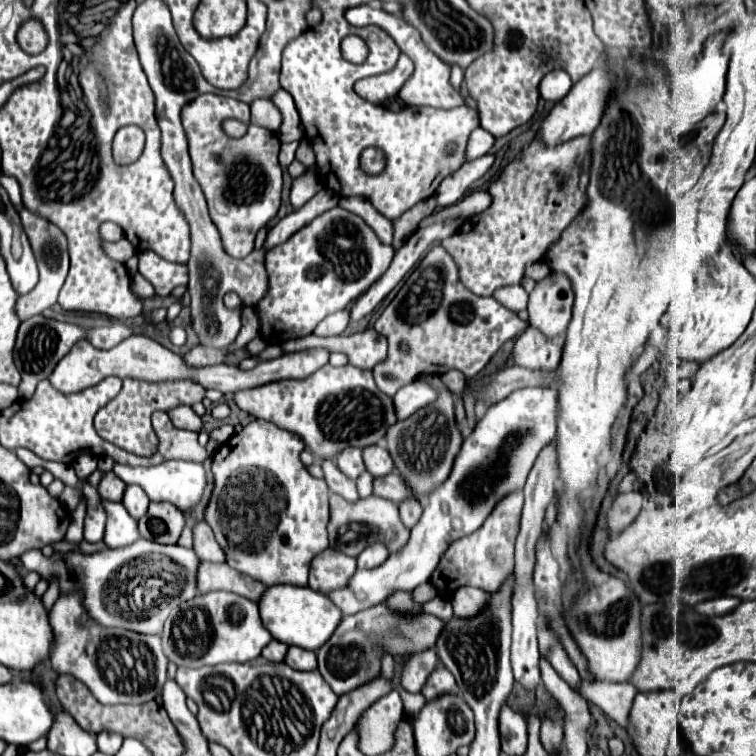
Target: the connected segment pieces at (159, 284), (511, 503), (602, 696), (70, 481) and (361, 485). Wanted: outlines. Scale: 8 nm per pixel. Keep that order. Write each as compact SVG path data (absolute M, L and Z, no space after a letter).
M142 251L140 253L140 275L150 281L156 289L156 295L170 295L170 291L178 285L186 285L186 267L178 263L164 261L154 251Z
M514 491L512 495L506 495L502 501L498 501L494 511L488 515L486 523L478 531L454 541L444 551L438 567L430 577L430 583L436 587L438 595L450 599L454 591L464 585L478 587L486 593L498 591L498 587L502 587L502 583L514 571L514 541L518 535L520 515L522 515L522 491Z
M580 679L578 691L586 701L598 705L606 715L610 715L616 723L628 729L628 713L638 693L630 683L606 683L606 681L584 681Z
M38 459L36 463L42 465L44 469L52 471L52 475L54 475L56 479L64 481L66 485L70 485L70 487L80 487L80 481L78 481L78 477L74 475L74 469L72 469L70 465L64 465L64 463L52 463L52 461L42 461L42 459Z
M364 471L358 479L356 479L356 487L358 487L358 495L360 497L370 497L370 487L372 487L372 475L368 471Z

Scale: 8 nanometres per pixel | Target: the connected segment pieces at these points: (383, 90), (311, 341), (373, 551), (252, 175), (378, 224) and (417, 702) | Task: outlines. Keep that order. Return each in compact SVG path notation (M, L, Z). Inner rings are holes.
M400 55L396 71L382 73L376 77L366 77L354 85L354 91L362 97L368 99L370 103L382 103L390 95L398 95L400 87L408 81L408 77L414 73L414 63L408 55Z
M372 327L362 333L354 333L350 337L338 335L338 337L320 339L316 335L308 335L296 341L286 341L282 345L284 351L300 351L310 347L326 347L328 351L340 351L348 357L348 361L354 367L360 367L360 369L372 369L388 353L386 339L380 333L376 333Z
M374 543L370 547L366 547L360 555L358 555L358 569L372 569L378 567L380 563L384 563L388 559L388 549L384 543Z
M205 93L182 109L182 127L186 131L188 145L192 151L190 157L194 165L194 177L206 195L210 217L214 219L222 235L224 251L230 257L242 259L254 249L254 237L258 229L262 225L268 225L280 207L280 139L270 129L252 123L248 123L248 133L242 139L230 139L226 133L222 133L222 121L226 117L250 121L250 107L238 99ZM198 98L201 98L201 101L198 101ZM216 155L222 155L222 161L218 161Z
M362 196L341 197L338 205L364 219L372 231L378 235L378 239L386 245L392 241L392 227L388 219L384 219L371 204L370 200Z
M396 687L396 691L402 695L402 701L404 701L404 711L406 713L418 713L422 707L424 707L424 703L426 703L426 699L424 699L424 695L422 693L408 693L404 687Z

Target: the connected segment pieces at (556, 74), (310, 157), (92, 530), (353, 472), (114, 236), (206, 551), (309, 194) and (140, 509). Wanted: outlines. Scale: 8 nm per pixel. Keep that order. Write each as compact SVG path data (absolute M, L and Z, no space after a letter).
M556 70L548 73L542 81L540 81L540 97L544 101L560 101L572 87L570 76L564 70Z
M300 141L300 147L296 149L296 159L300 161L300 163L304 163L304 165L314 165L314 151L312 151L312 145L310 145L310 141Z
M84 481L82 493L86 497L86 519L84 519L84 541L98 543L104 537L104 525L106 525L106 511L102 507L102 499L97 488L88 485Z
M346 447L344 451L338 453L336 465L338 465L338 469L344 475L348 475L350 479L356 479L366 469L364 461L362 461L362 449L358 449L358 447Z
M112 221L102 223L102 239L104 241L120 241L122 237L124 237L124 231L120 225L116 225Z
M198 521L194 525L192 533L194 533L194 551L196 551L196 555L200 559L206 559L206 561L224 561L224 553L218 547L218 543L214 539L214 533L210 531L206 521Z
M308 171L306 175L294 179L292 183L292 191L290 191L290 203L300 209L306 201L310 201L316 193L318 193L318 187L320 187L320 181L318 181L318 175Z
M128 485L124 491L124 499L122 505L126 507L126 511L134 517L140 519L142 515L146 515L146 507L148 507L148 495L138 487L138 485Z

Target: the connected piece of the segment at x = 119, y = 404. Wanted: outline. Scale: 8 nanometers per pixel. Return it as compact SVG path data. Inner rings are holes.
M124 379L124 387L120 395L113 399L96 413L94 427L98 435L130 453L138 456L150 457L155 453L158 445L158 438L152 429L151 415L154 411L170 411L178 405L192 405L196 401L204 399L204 387L190 383L190 381L174 381L174 383L146 383L146 381L134 381ZM150 447L154 451L150 451Z

